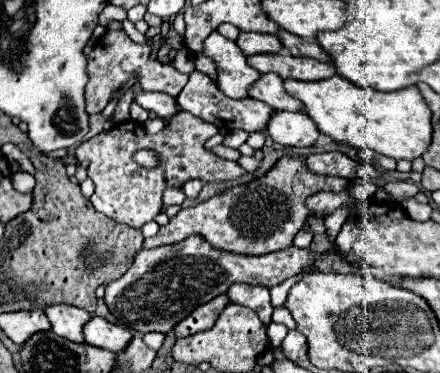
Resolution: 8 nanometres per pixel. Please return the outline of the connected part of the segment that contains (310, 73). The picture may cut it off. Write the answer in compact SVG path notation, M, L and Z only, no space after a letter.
M252 54L248 56L248 64L262 74L276 72L280 78L296 78L296 80L322 80L336 74L334 64L320 62L316 58L298 58L292 54Z

